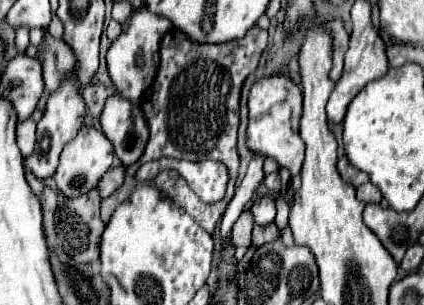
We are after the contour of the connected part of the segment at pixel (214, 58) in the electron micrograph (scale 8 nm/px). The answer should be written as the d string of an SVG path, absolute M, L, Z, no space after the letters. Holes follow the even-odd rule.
M252 27L242 39L234 39L220 45L200 45L190 41L182 31L170 29L160 45L160 67L158 77L154 79L154 85L142 95L140 109L146 117L146 123L162 123L150 127L150 139L146 145L144 155L138 159L138 165L130 165L126 169L124 185L112 193L108 199L102 201L102 221L110 221L114 209L126 201L136 185L136 171L140 165L152 159L160 157L174 157L174 159L214 159L224 163L229 171L226 197L220 201L220 205L206 205L202 201L196 201L194 193L186 189L186 185L180 185L178 197L172 197L182 209L188 211L188 215L200 223L202 229L208 233L214 231L216 223L220 221L222 213L226 211L226 205L230 203L234 195L234 183L238 175L238 151L236 151L236 131L240 121L240 89L244 79L250 71L256 69L260 55L266 47L268 31L260 27ZM206 135L220 135L220 137L206 137Z

